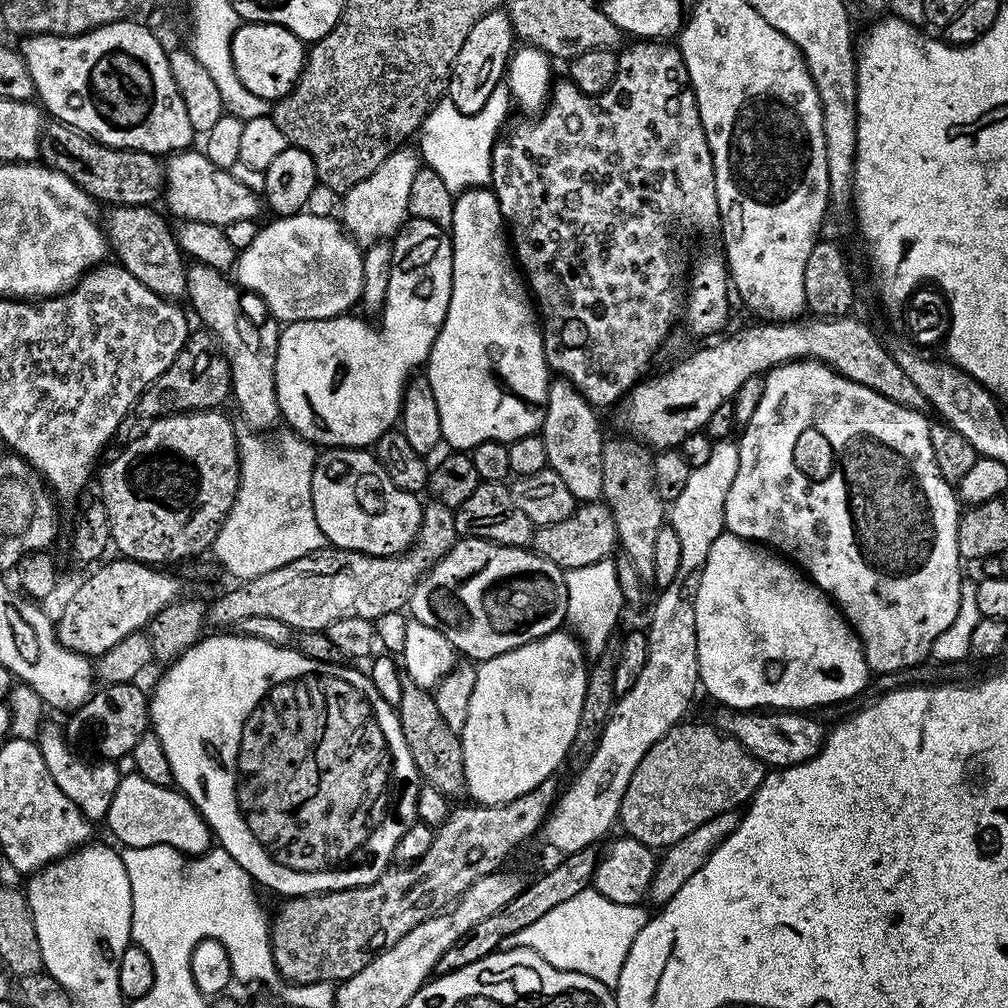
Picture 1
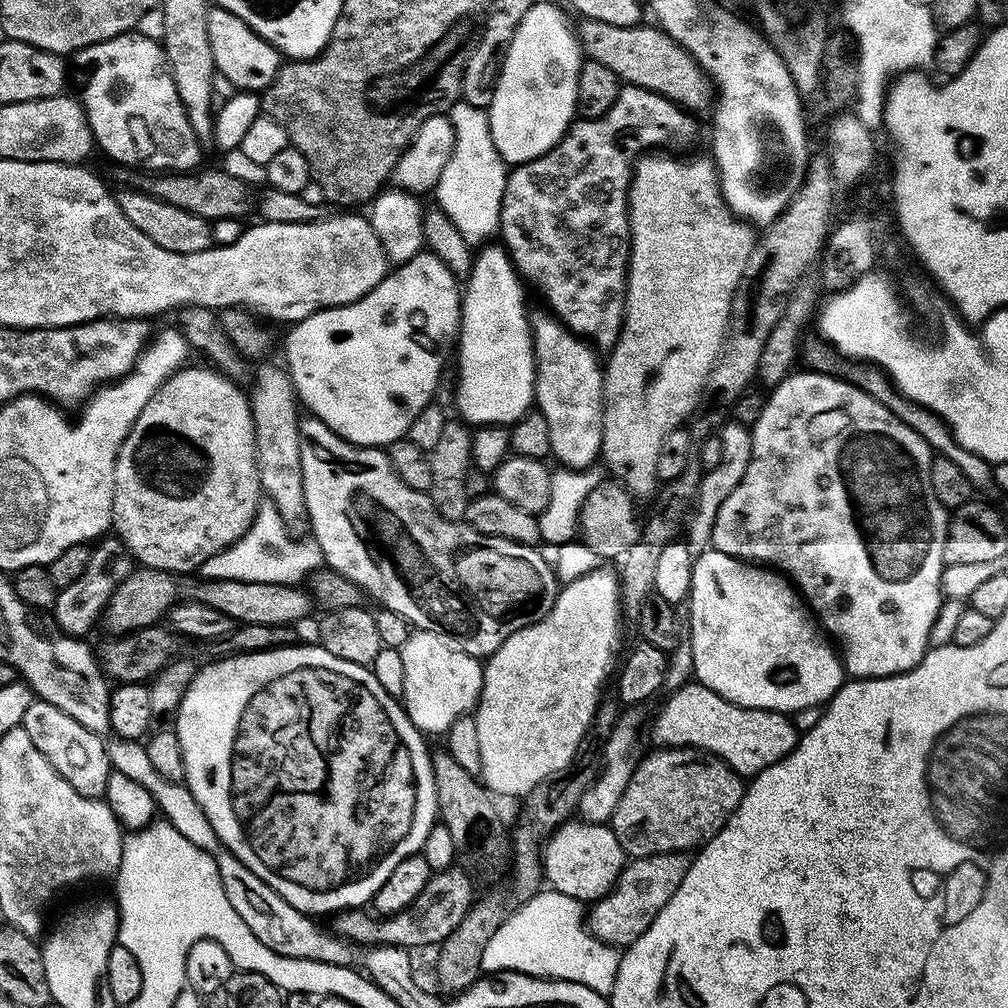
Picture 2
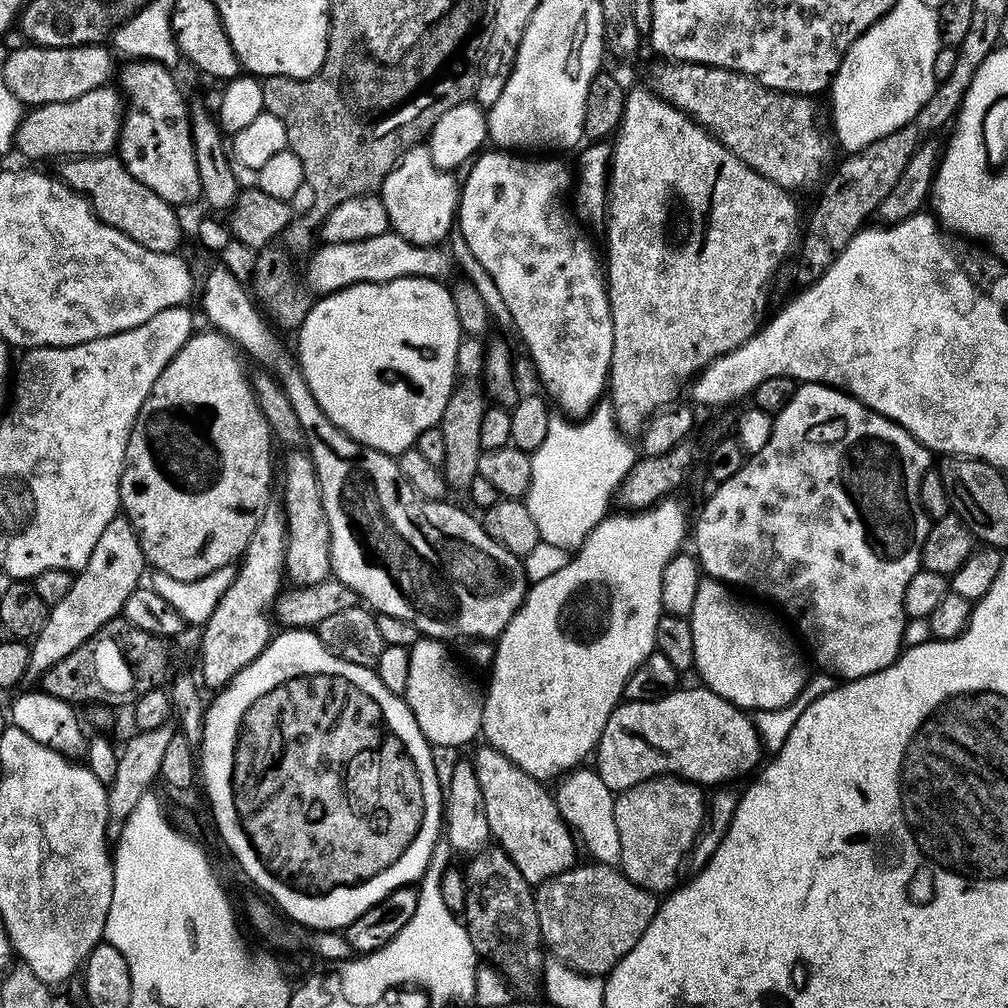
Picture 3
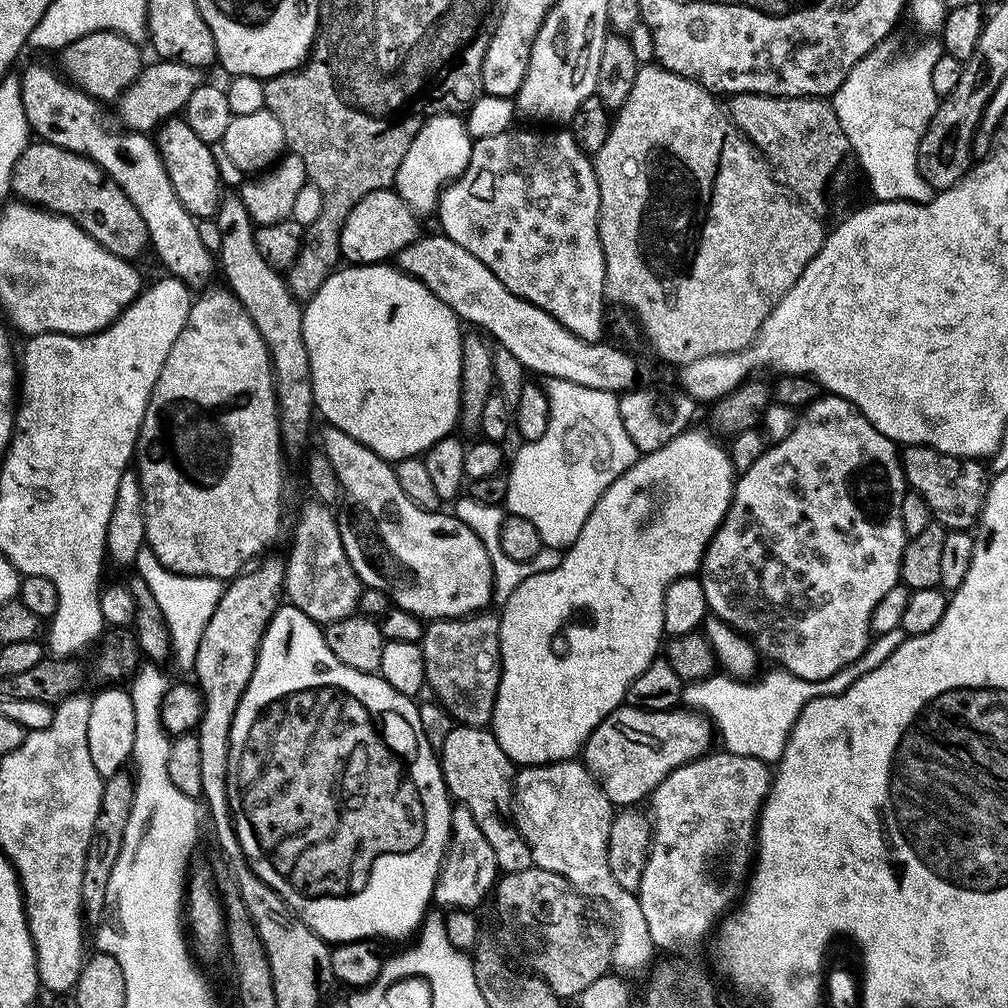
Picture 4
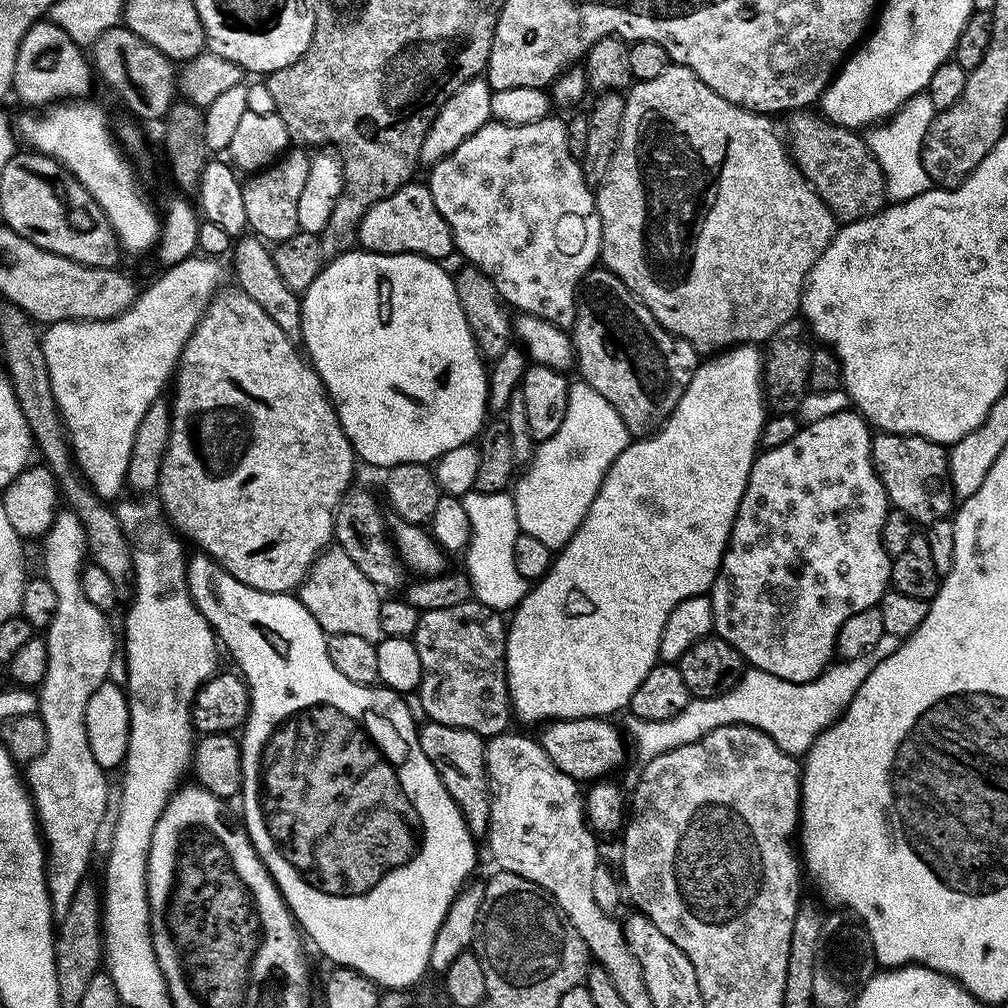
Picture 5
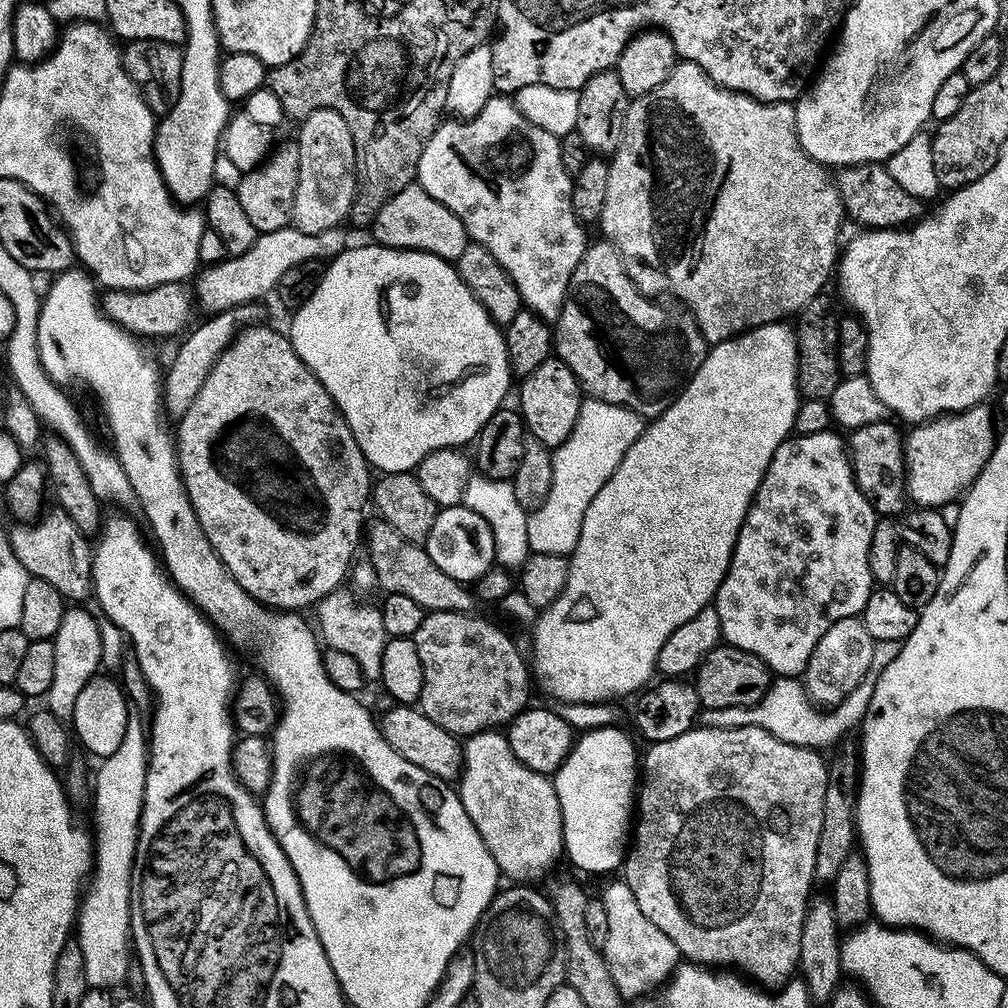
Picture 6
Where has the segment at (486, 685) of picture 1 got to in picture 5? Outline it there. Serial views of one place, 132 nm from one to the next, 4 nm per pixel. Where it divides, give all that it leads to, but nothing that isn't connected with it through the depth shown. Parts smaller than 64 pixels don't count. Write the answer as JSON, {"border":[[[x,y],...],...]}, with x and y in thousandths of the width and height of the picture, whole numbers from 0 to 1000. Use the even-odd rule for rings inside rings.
{"border":[[[744,341],[721,346],[699,357],[702,358],[699,361],[697,358],[691,364],[685,383],[681,383],[670,409],[659,418],[655,428],[647,430],[646,433],[628,436],[621,442],[621,446],[617,446],[617,450],[609,454],[589,498],[585,498],[585,506],[577,522],[573,522],[565,538],[555,545],[544,568],[525,582],[524,588],[503,616],[504,636],[500,660],[504,666],[504,690],[508,694],[509,707],[513,711],[517,710],[524,718],[535,719],[537,716],[549,714],[572,714],[582,710],[603,712],[608,709],[606,706],[611,706],[614,702],[622,703],[629,685],[633,685],[637,673],[641,673],[641,669],[645,669],[645,665],[653,657],[657,625],[661,621],[661,613],[665,605],[669,605],[669,601],[673,601],[673,597],[681,593],[699,590],[710,575],[726,529],[726,519],[732,510],[736,490],[742,481],[746,458],[752,451],[754,432],[758,426],[760,416],[758,359],[755,346]]]}

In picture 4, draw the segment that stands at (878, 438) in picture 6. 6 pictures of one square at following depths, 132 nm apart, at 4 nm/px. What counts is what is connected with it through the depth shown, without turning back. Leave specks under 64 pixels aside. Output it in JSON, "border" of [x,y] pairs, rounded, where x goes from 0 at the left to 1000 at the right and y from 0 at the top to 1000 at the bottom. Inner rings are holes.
{"border":[[[902,440],[896,445],[895,459],[902,485],[915,490],[915,494],[919,494],[919,502],[923,502],[928,519],[937,521],[940,526],[964,526],[969,523],[982,479],[981,473],[979,471],[976,473],[976,464],[972,461],[975,459],[971,455],[943,452],[938,448],[932,448],[929,444],[921,444],[917,440]]]}

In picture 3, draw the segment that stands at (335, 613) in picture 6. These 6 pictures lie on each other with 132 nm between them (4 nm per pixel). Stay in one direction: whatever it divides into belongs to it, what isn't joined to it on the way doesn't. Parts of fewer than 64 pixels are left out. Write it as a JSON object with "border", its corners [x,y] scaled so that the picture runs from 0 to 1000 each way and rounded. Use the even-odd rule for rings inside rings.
{"border":[[[290,446],[282,456],[282,492],[280,499],[284,510],[284,554],[282,566],[285,574],[294,581],[314,579],[326,574],[329,565],[327,550],[327,522],[319,502],[317,475],[309,451],[302,446]]]}

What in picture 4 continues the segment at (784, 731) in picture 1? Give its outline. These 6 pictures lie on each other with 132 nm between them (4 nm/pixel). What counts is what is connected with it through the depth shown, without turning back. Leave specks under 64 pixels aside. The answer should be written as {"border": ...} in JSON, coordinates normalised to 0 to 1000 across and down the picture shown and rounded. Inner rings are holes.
{"border":[[[616,700],[610,702],[585,728],[577,743],[577,757],[582,760],[583,767],[591,773],[593,780],[601,788],[601,792],[609,800],[631,800],[634,794],[642,795],[647,785],[658,776],[673,760],[681,760],[681,756],[691,754],[693,750],[701,750],[708,738],[706,715],[693,706],[688,706],[678,700],[672,700],[660,706],[637,704]]]}

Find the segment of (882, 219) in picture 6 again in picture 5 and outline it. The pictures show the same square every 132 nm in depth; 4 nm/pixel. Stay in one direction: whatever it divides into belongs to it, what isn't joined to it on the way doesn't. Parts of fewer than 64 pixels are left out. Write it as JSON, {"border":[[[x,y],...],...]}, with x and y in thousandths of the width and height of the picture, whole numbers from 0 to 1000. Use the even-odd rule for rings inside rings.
{"border":[[[790,109],[781,116],[783,119],[780,146],[787,163],[793,165],[794,172],[802,178],[804,185],[813,193],[815,200],[819,200],[819,204],[834,223],[870,214],[879,204],[881,186],[867,153],[861,147],[860,138],[844,127],[834,127],[832,123],[818,121],[809,110],[807,111],[806,109]]]}

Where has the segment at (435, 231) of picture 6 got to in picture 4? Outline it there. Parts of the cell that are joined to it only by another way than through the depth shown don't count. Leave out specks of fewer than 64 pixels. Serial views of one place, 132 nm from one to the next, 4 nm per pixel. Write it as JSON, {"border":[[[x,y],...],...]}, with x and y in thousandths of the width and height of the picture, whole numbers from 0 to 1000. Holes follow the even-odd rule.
{"border":[[[380,187],[379,188],[371,188],[367,192],[363,192],[363,196],[359,196],[359,200],[355,200],[355,204],[351,204],[351,208],[347,208],[347,212],[343,212],[343,220],[337,229],[337,252],[338,255],[346,263],[351,262],[380,262],[388,259],[403,244],[407,244],[418,232],[419,226],[415,219],[414,211],[407,208],[407,204],[403,204],[403,200],[389,187]]]}

